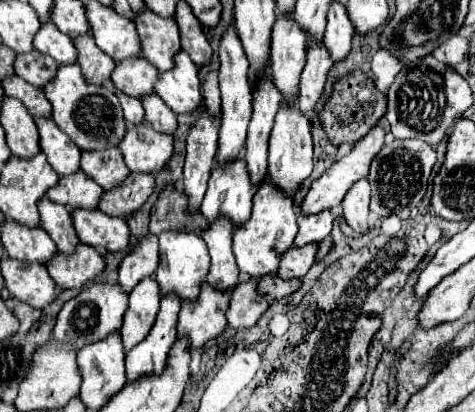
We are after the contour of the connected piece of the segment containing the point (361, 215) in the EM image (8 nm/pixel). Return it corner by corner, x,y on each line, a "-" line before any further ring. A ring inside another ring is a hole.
367,178
357,182
353,190
349,190
349,194
343,198
345,220
355,234
365,234
369,230
369,200
371,188

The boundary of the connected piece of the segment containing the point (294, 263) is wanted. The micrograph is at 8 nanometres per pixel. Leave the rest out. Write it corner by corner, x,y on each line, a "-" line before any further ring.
307,244
303,248
293,246
293,250
289,250
289,254
285,254
285,258
281,258
281,270
277,272
281,278
303,278
309,268
315,264
317,260
317,244

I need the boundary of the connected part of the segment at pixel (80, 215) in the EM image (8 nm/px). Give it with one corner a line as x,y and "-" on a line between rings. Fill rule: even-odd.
77,210
71,212
71,216
81,244
101,252
121,252
129,248
131,230
123,218
109,218
101,210

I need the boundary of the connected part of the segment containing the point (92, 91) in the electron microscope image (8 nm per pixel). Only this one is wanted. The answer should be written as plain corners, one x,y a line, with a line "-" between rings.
79,64
59,66
55,82
45,88
45,96
53,106
55,124
81,148
81,150
105,150
117,148
121,138
125,138
127,122
123,118
123,108
113,90
105,86
95,86
85,82

